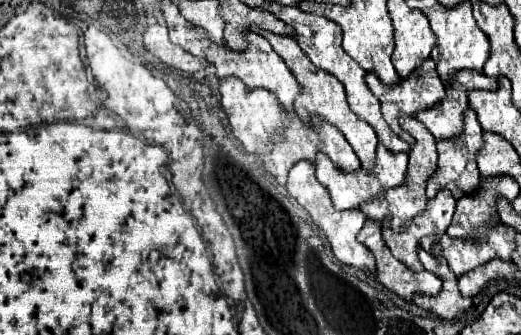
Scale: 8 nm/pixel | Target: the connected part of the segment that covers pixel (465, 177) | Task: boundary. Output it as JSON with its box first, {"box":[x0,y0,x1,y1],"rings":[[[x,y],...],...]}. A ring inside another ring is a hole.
{"box":[426,108,484,200],"rings":[[[466,108],[464,110],[464,128],[462,128],[460,136],[436,142],[438,168],[426,182],[426,196],[432,198],[432,194],[436,194],[440,188],[448,188],[452,192],[452,196],[458,200],[458,198],[470,194],[472,190],[476,190],[476,186],[480,184],[480,172],[478,172],[478,166],[476,166],[476,154],[478,154],[482,144],[484,144],[482,126],[480,126],[480,122],[476,118],[476,112],[472,108]]]}

